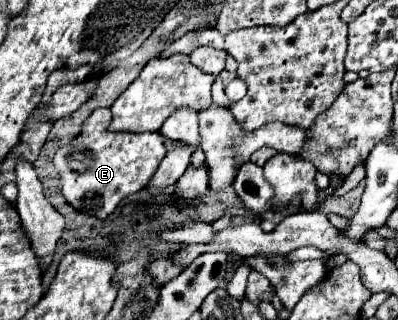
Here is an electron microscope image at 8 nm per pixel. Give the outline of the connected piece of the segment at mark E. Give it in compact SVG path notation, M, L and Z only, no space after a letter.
M83 128L79 136L57 150L53 166L61 180L63 198L75 210L107 218L123 198L139 192L151 182L165 154L167 148L159 132L93 132Z

